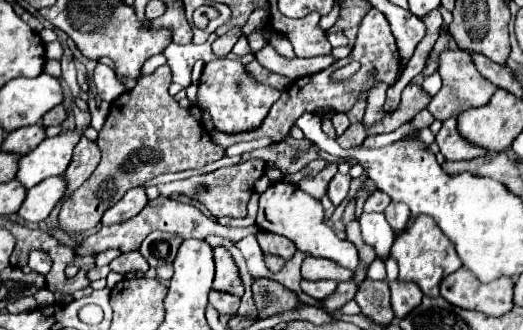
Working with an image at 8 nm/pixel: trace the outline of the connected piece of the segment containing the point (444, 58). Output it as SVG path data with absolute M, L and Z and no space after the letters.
M445 50L439 54L439 76L442 79L442 87L439 90L439 94L429 102L427 110L437 118L437 120L447 120L451 116L459 116L463 110L467 108L473 108L473 106L483 106L491 100L493 92L497 90L487 78L483 78L475 64L473 64L473 58L463 52L463 50Z

